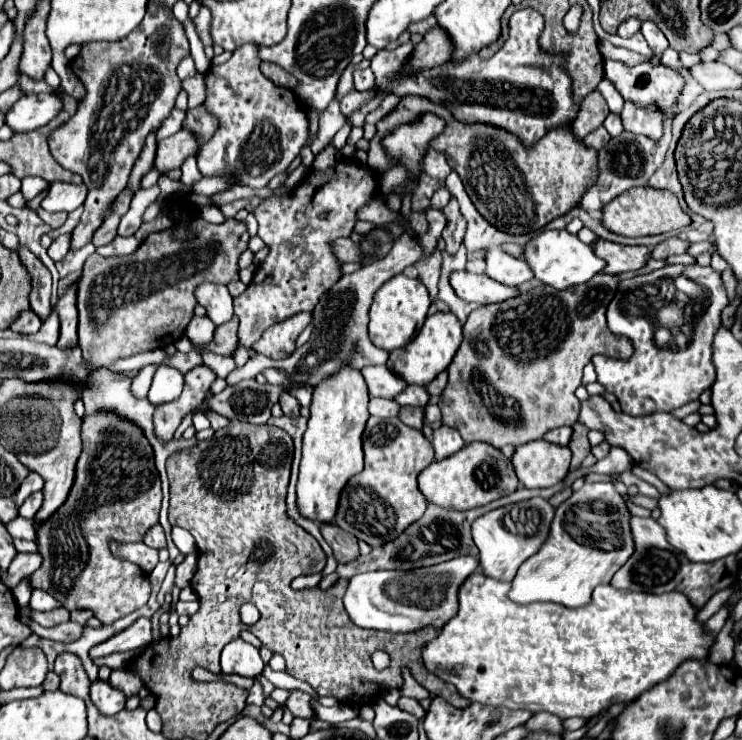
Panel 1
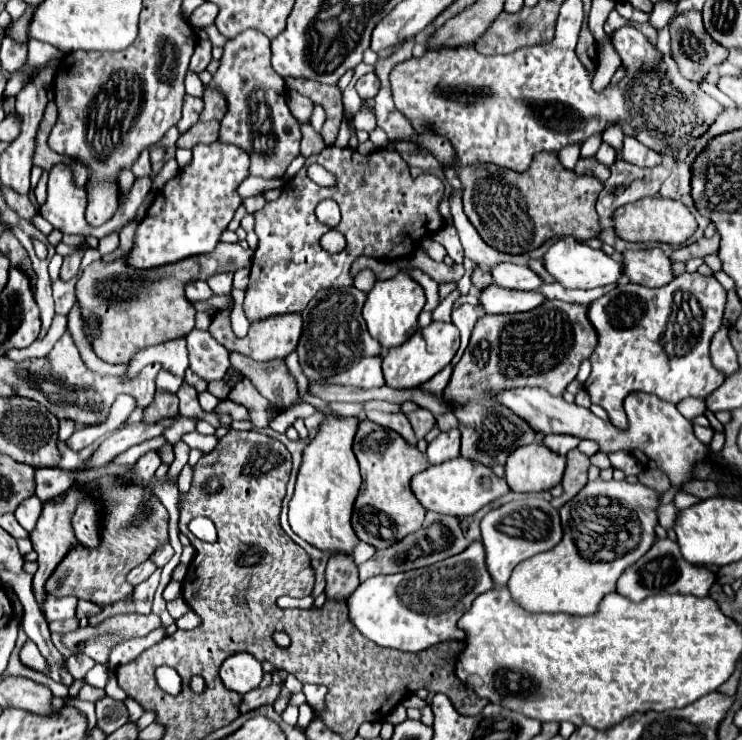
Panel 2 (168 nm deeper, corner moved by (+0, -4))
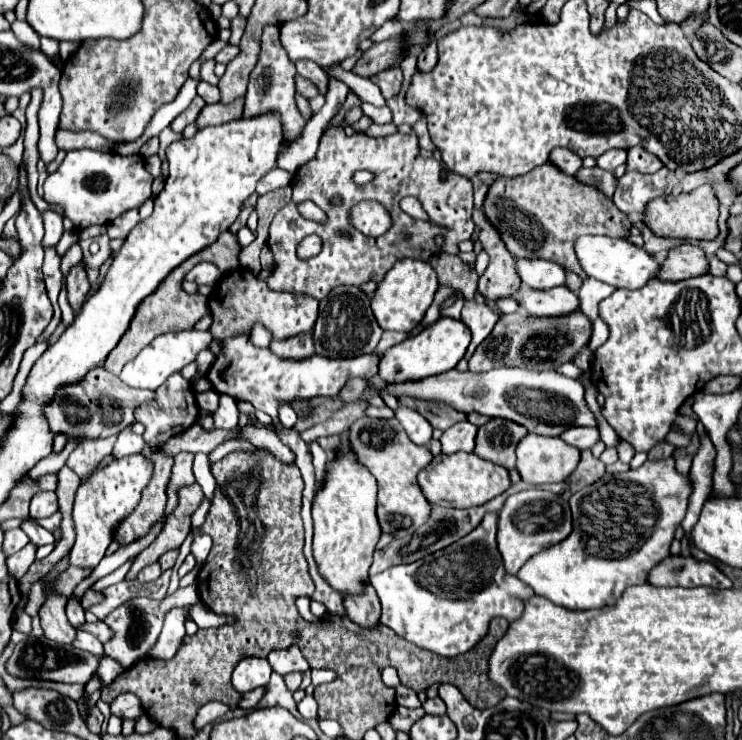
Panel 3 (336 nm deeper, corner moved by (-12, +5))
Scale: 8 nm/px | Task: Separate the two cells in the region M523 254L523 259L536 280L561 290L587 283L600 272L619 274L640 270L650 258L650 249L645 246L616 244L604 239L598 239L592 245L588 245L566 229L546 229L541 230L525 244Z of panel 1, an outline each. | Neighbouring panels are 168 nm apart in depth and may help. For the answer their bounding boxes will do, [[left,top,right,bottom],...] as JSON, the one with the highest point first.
[[523,229,606,290],[591,239,650,274]]

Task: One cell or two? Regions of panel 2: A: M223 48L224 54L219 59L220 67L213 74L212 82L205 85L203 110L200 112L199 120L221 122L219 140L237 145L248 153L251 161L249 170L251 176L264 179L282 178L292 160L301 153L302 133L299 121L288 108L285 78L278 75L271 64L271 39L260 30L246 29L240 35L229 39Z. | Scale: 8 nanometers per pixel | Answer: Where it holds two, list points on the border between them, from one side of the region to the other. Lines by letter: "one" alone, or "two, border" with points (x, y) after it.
A: two, border (206, 89), (208, 87), (215, 88), (227, 102), (227, 110), (221, 121)

